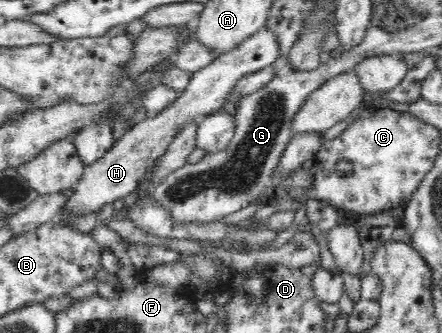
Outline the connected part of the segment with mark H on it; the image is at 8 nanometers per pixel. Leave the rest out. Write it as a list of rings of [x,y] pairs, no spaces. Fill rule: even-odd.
[[[265,27],[258,30],[256,34],[252,34],[250,39],[247,39],[244,43],[239,45],[238,49],[230,52],[228,55],[223,55],[220,59],[213,60],[209,65],[197,70],[191,74],[187,87],[179,93],[177,99],[165,108],[161,113],[153,116],[148,116],[137,124],[131,124],[131,129],[127,131],[121,138],[119,138],[112,145],[112,148],[102,158],[95,160],[92,164],[85,166],[83,175],[80,177],[72,196],[69,196],[63,204],[62,210],[65,214],[65,223],[60,224],[64,227],[74,226],[78,218],[84,218],[84,216],[95,215],[96,212],[102,210],[104,204],[112,204],[120,198],[129,201],[133,197],[136,188],[138,188],[138,182],[142,180],[143,174],[146,169],[158,160],[165,150],[168,148],[169,142],[172,140],[175,132],[190,119],[195,116],[209,115],[216,109],[223,106],[223,100],[229,95],[231,88],[236,84],[240,77],[250,74],[251,72],[258,72],[269,68],[269,66],[278,58],[278,43],[276,43],[276,36],[274,36]]]

